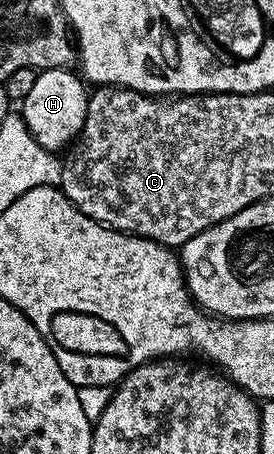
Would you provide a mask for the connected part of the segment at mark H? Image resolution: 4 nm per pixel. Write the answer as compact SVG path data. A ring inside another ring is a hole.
M64 67L39 71L28 97L20 100L20 114L28 125L28 133L32 133L38 144L51 153L65 152L77 140L88 117L91 92L81 74L74 72L73 75L72 72Z

